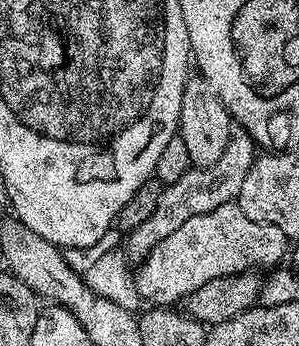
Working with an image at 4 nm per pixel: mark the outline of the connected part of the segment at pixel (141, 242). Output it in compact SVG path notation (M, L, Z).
M234 133L231 134L228 149L224 157L220 157L220 161L215 161L207 167L193 166L188 173L184 173L184 177L180 177L180 181L165 184L156 209L125 236L124 250L130 263L134 265L141 263L148 257L148 253L152 253L152 249L156 249L156 245L160 245L160 241L164 241L164 237L176 233L176 229L180 229L184 221L188 221L191 217L200 217L200 213L212 213L212 209L225 203L235 202L240 188L244 186L244 177L248 177L248 169L252 169L255 158L254 138L245 133Z

